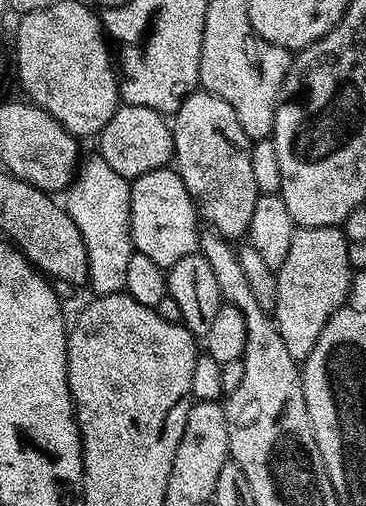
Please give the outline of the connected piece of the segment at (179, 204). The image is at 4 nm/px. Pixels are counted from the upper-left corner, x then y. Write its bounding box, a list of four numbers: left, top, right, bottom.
[130,165,198,267]

